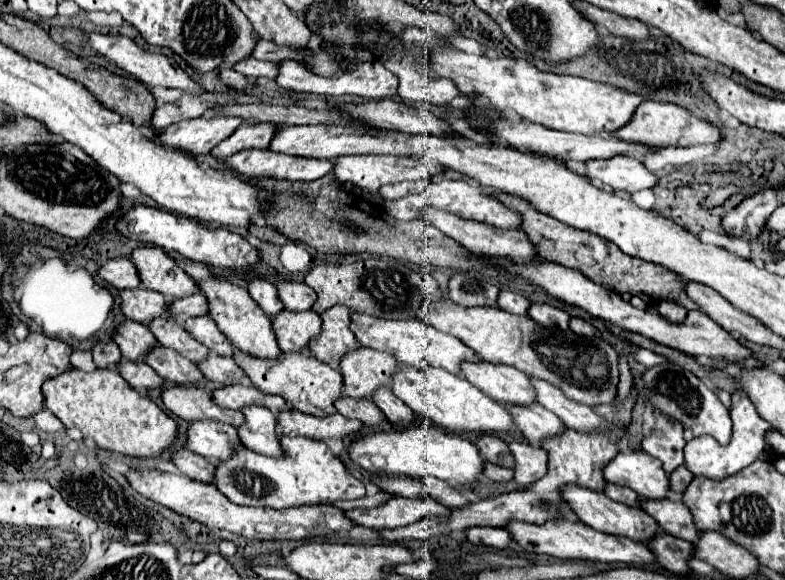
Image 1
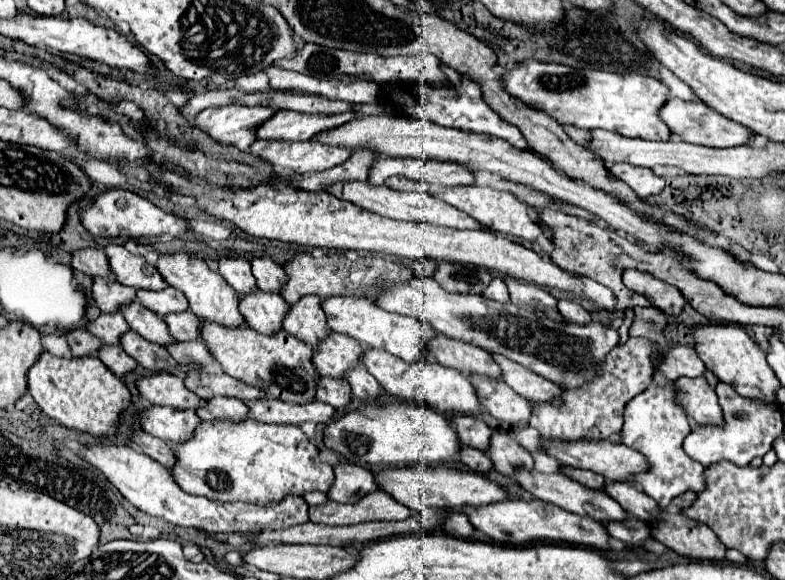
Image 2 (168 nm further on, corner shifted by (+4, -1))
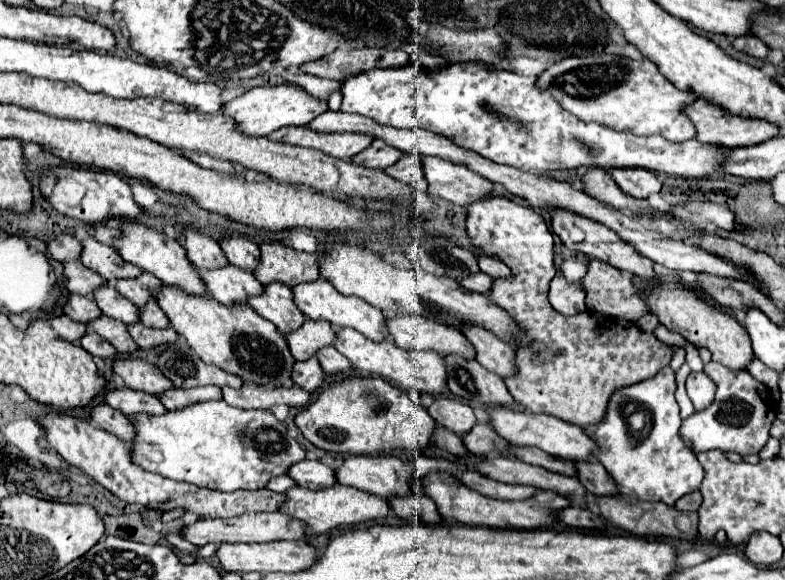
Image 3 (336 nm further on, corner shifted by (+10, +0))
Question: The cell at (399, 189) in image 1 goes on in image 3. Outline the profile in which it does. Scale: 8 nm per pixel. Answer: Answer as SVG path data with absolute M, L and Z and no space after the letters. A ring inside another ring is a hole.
M403 156L393 166L389 166L385 172L389 176L393 176L395 180L405 182L405 184L413 184L413 182L417 182L417 180L423 178L421 164L417 164L417 156Z

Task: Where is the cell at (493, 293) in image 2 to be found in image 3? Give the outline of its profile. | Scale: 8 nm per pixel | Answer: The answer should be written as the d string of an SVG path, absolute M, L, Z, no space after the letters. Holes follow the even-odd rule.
M477 272L477 276L469 276L465 280L461 280L461 286L471 290L471 292L479 292L479 294L487 294L489 288L493 286L493 278L487 276L485 272Z

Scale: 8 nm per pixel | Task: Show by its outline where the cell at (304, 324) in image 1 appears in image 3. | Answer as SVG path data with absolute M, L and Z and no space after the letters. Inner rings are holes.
M237 266L203 270L201 278L205 280L211 296L215 296L215 300L221 300L221 304L225 306L247 304L249 298L261 296L263 292L259 280L251 272L245 272Z

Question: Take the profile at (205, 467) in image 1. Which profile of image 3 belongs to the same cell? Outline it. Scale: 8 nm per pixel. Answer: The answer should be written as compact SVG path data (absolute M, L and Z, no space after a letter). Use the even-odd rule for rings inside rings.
M101 404L101 406L95 406L91 410L91 418L103 430L115 434L117 438L125 440L127 444L133 444L133 440L135 440L135 436L133 436L135 428L133 428L133 422L125 414L117 412L115 408L109 408L107 404Z

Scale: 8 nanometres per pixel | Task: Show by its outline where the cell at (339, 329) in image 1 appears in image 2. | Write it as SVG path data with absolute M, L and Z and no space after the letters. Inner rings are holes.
M307 295L301 297L297 305L289 307L283 317L283 327L289 335L301 339L303 343L315 347L327 335L327 317L321 309L321 297Z

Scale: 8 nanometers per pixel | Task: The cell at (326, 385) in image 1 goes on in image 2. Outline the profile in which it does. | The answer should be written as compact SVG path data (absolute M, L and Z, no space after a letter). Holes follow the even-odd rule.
M201 321L199 335L227 375L247 385L255 385L267 395L287 403L309 403L315 399L315 381L319 375L311 363L313 349L289 333L279 331L273 335L261 335L247 325L225 327L211 321Z

